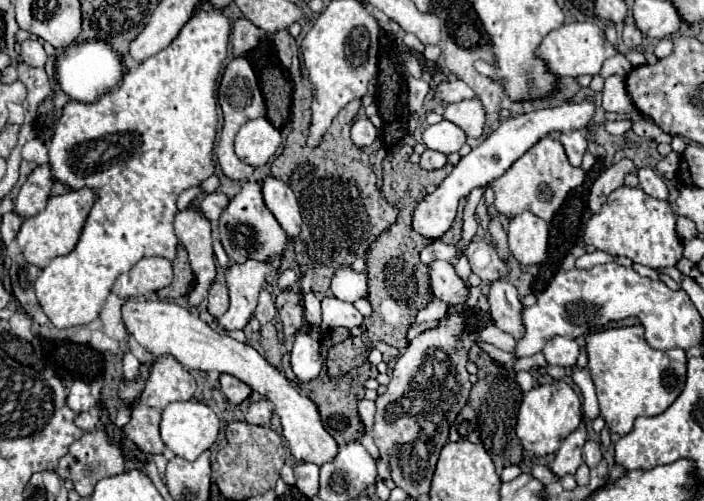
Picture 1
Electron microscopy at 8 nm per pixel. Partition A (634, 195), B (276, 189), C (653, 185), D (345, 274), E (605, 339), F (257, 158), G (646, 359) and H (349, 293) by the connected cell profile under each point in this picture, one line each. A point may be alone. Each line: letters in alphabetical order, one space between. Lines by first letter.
A
B
C
D H
E G
F

